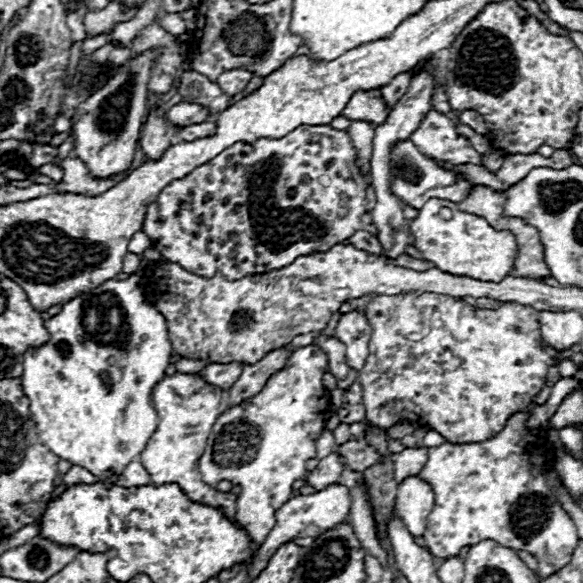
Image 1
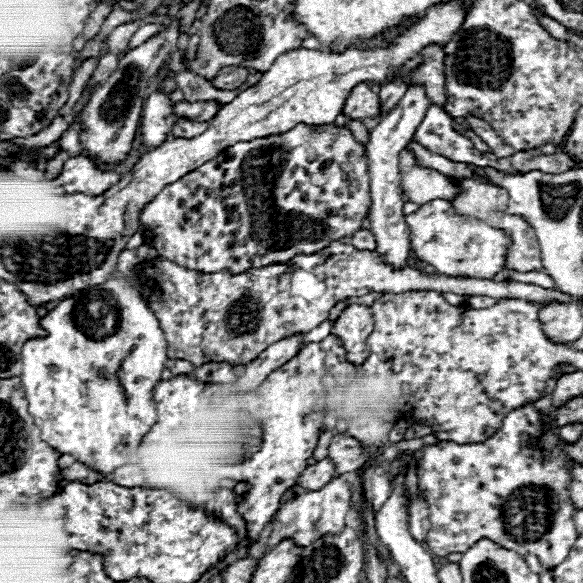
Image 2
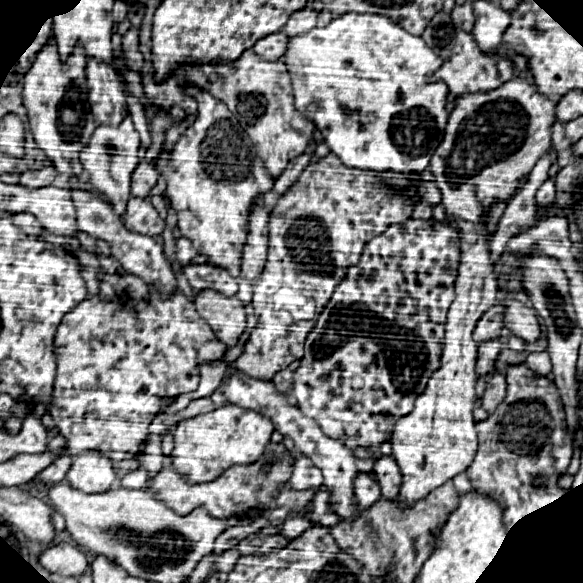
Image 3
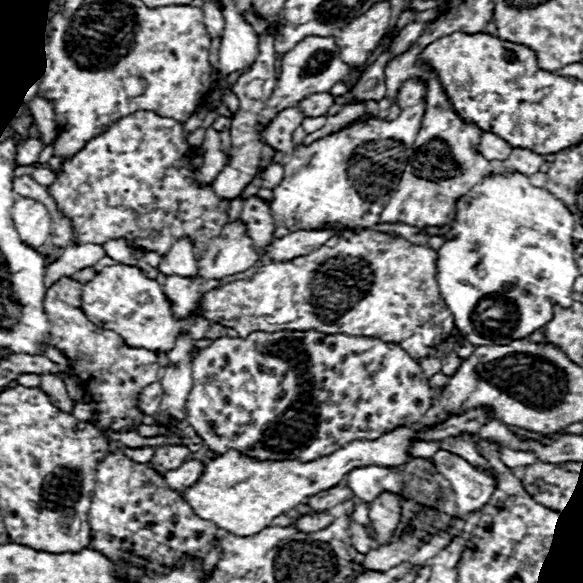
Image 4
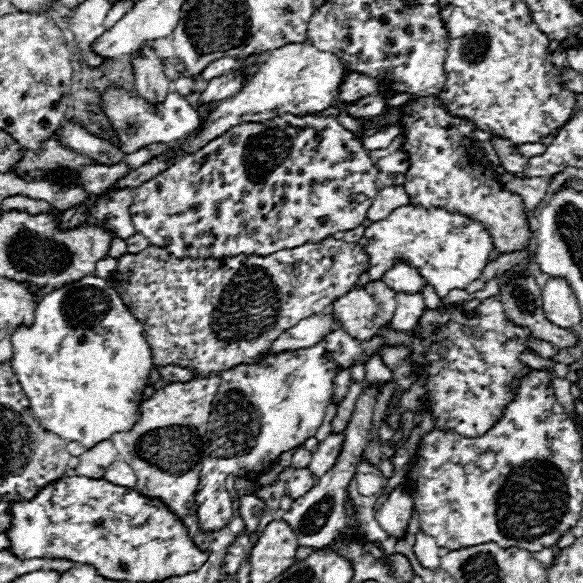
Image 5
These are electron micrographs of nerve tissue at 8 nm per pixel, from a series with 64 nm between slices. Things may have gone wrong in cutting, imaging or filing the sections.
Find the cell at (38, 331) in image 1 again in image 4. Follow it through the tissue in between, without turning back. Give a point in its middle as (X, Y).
(576, 329)

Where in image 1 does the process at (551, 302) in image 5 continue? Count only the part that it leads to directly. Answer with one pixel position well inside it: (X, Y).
(562, 330)

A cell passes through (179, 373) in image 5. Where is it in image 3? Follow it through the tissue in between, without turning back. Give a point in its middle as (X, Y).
(288, 176)

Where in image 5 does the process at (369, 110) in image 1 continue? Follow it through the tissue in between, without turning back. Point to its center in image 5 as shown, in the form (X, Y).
(356, 85)

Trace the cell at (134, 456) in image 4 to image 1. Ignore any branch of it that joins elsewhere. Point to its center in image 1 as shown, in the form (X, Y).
(436, 137)

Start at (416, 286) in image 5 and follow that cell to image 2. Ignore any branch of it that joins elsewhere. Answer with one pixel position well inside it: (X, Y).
(397, 129)

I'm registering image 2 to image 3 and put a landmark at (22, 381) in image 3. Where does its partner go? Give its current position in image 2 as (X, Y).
(541, 428)

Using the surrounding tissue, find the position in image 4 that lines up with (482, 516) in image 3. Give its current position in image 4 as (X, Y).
(199, 571)

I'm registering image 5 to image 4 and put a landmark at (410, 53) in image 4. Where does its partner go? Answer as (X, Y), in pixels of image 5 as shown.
(224, 549)

